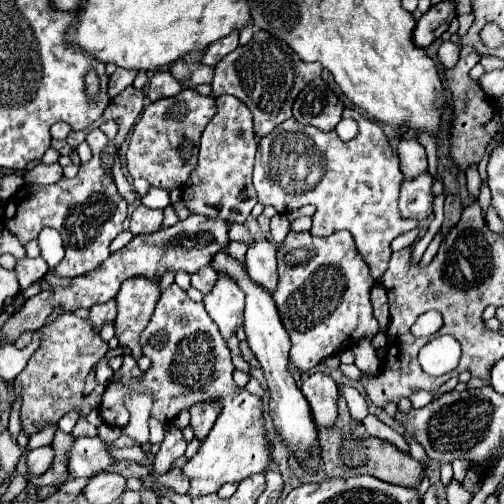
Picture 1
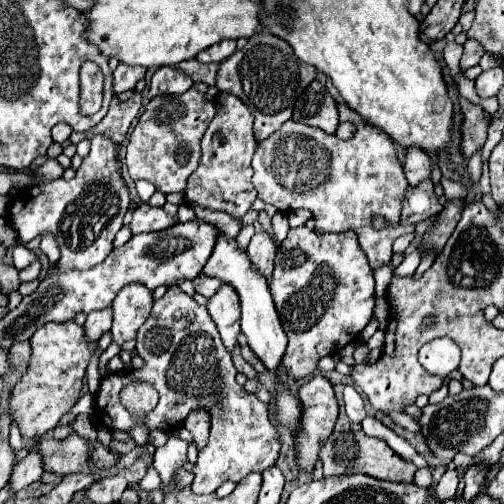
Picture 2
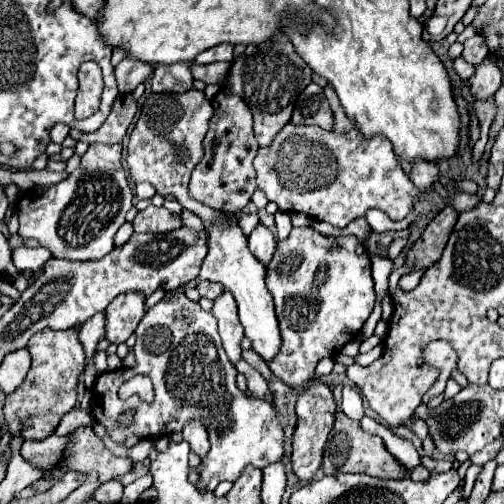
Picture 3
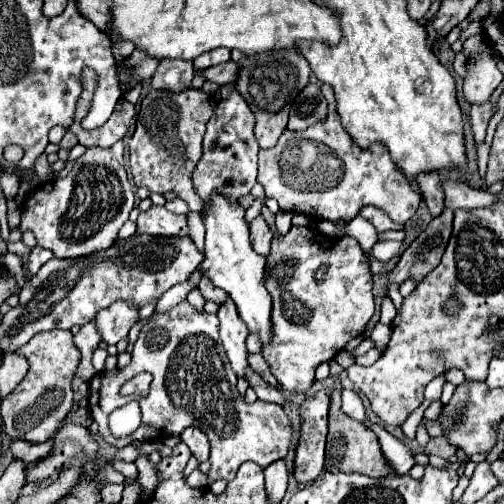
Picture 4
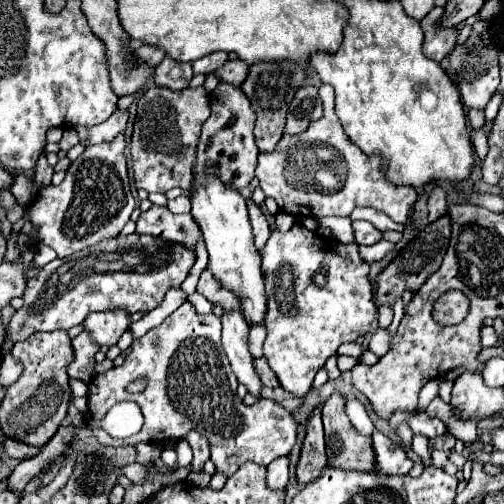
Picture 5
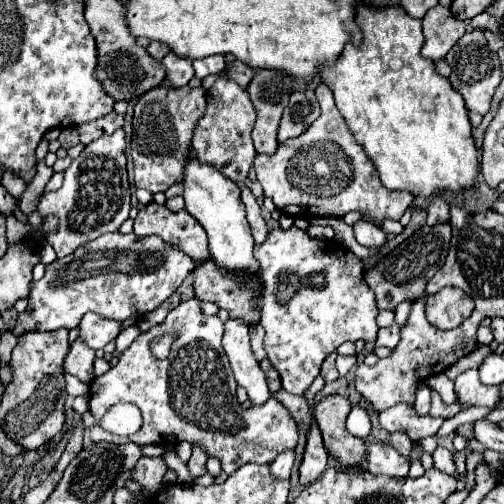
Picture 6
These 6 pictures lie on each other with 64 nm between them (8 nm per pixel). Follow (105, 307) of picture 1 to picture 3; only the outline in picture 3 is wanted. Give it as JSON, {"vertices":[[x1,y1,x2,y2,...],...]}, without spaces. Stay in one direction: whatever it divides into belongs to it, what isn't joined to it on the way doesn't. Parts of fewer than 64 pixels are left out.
{"vertices":[[100,312,100,314,92,316,88,322,84,322,78,332,78,340,86,352,86,364,90,362,90,358,96,352,96,346,102,338,104,338,104,314]]}

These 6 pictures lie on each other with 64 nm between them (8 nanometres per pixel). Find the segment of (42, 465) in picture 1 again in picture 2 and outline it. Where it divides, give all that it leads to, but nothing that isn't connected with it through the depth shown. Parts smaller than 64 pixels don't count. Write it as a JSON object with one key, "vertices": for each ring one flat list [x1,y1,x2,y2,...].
{"vertices":[[30,452,26,458,18,460,12,468,12,474,10,474,10,480,8,480,8,488,10,488,10,494,14,496,16,492,20,492,22,488,30,486,32,482,40,480,44,474,42,470,42,458,40,454,34,454]]}

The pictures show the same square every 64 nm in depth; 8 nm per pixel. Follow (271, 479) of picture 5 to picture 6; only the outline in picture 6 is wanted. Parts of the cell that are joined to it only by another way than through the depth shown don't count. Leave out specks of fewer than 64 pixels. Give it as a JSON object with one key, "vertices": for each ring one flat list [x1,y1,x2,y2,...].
{"vertices":[[286,450,284,454,280,454,272,464,272,474,276,478,290,478,290,470,292,470,292,464,294,464,294,450]]}

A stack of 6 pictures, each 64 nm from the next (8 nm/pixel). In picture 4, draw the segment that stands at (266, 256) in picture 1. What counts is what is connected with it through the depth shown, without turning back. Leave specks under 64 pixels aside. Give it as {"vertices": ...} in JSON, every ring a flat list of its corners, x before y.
{"vertices":[[256,216,250,224,250,240,252,240,252,248,256,248,258,254,266,256,270,250,270,242,272,242,272,232,264,220,264,216]]}

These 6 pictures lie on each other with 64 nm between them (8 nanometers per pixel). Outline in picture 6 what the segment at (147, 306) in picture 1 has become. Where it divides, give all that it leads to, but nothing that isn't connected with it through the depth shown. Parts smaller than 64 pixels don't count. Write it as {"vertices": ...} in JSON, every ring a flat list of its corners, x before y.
{"vertices":[[94,312,84,314,78,328,80,328,80,340,84,340,92,350,104,348,110,340,114,340,120,334,120,322,106,320]]}

